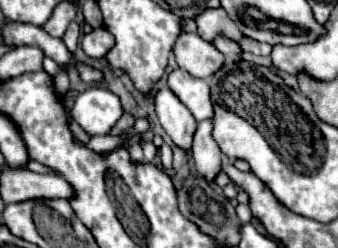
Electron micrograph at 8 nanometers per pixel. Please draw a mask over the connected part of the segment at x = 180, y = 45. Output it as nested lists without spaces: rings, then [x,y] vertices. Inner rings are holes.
[[[181,33],[173,45],[173,55],[181,69],[203,79],[213,75],[213,71],[217,71],[225,59],[221,51],[217,51],[197,33]]]

